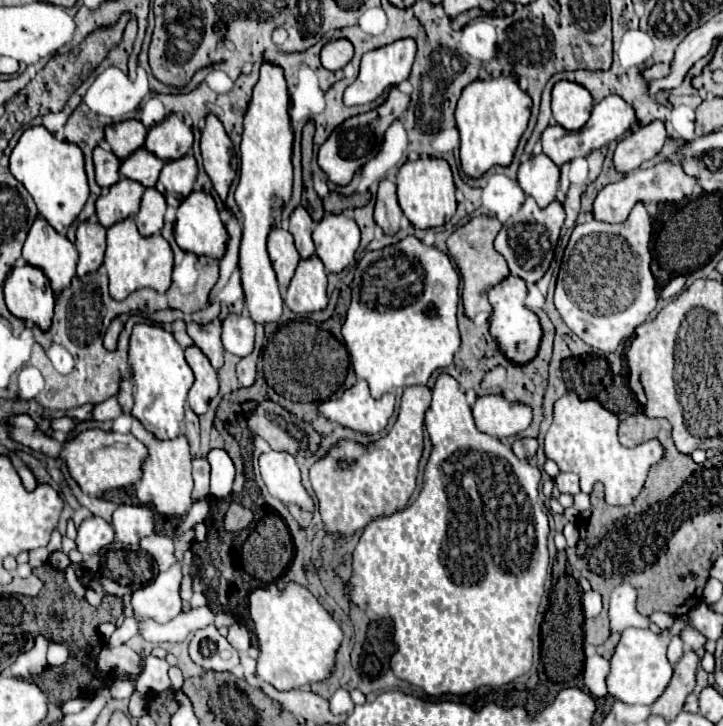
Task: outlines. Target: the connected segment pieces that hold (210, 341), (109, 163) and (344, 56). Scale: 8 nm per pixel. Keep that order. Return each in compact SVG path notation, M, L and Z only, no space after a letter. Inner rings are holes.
M214 320L206 326L198 326L194 322L186 324L186 330L194 344L204 352L204 356L210 360L212 368L218 370L224 364L224 346L220 340L220 320Z
M96 148L94 152L94 168L96 168L96 182L100 188L110 188L120 180L120 160L112 156L106 148Z
M334 40L322 48L322 66L326 70L342 70L354 56L354 48L348 40Z

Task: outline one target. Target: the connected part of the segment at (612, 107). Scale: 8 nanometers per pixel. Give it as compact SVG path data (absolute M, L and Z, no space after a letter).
M608 96L594 106L588 124L580 132L564 132L564 128L560 128L558 124L548 126L542 134L542 148L544 148L544 154L556 166L562 166L578 156L588 156L590 152L610 144L612 140L618 140L630 128L632 122L634 122L634 110L620 96Z

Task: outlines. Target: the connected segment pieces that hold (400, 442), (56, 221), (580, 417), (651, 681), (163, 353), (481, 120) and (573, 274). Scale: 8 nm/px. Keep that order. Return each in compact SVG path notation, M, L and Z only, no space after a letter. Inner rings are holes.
M408 386L402 394L402 406L392 430L368 446L356 442L338 442L326 458L310 468L312 488L326 532L340 534L342 540L364 528L380 514L394 514L404 508L416 486L418 462L422 456L424 416L432 398L426 386Z
M44 126L24 130L10 156L10 172L30 192L40 216L60 234L64 234L66 228L78 218L90 194L80 148L54 138Z
M570 392L568 396L560 398L554 406L554 422L552 422L550 430L546 432L544 452L550 460L554 460L560 466L562 472L574 472L574 474L580 476L582 492L590 494L594 484L602 482L604 488L606 488L606 502L612 504L612 506L626 506L640 494L640 490L644 488L646 474L648 474L650 466L658 464L662 460L664 452L662 452L662 446L660 446L658 440L650 440L650 442L640 444L636 448L622 446L618 442L618 434L616 434L618 424L620 424L620 420L612 412L602 408L602 404L598 400L580 400L574 392Z
M688 616L675 618L674 628L666 630L664 634L654 634L650 630L640 630L640 628L628 628L622 632L622 638L616 646L616 652L610 660L612 670L606 678L608 682L608 694L614 696L616 700L624 702L624 704L644 704L650 706L654 704L662 692L666 690L670 678L672 678L672 666L666 660L666 648L668 648L668 640L664 636L679 635L686 625L690 622Z
M138 324L130 336L132 380L136 382L132 416L158 440L172 440L182 434L184 406L188 390L194 384L194 374L184 360L182 346L162 326Z
M510 76L488 82L476 80L464 88L456 106L456 128L460 132L460 164L470 178L484 176L492 166L508 168L512 164L516 146L530 120L530 108L530 96Z
M636 204L628 216L626 222L620 224L608 224L600 220L588 220L584 224L578 224L570 236L570 242L564 252L564 262L558 274L556 282L556 294L554 304L566 322L566 326L580 336L588 346L612 352L618 348L618 344L624 338L630 338L634 334L634 328L640 326L649 317L658 302L658 289L656 280L650 272L650 236L652 236L652 224L648 218L648 212L644 204Z

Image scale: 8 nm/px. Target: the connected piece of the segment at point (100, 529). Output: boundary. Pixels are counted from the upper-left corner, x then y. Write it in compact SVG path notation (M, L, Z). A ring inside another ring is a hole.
M86 518L80 524L80 532L76 536L76 546L80 542L80 554L96 554L100 552L104 546L114 542L114 528L104 522L102 518Z

